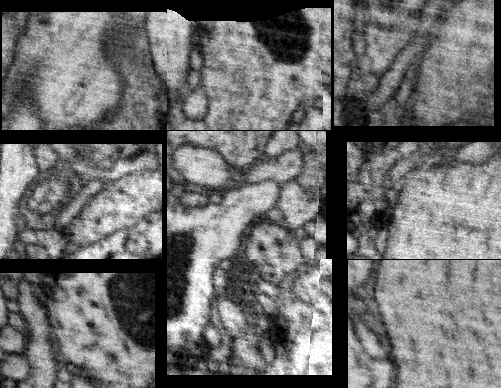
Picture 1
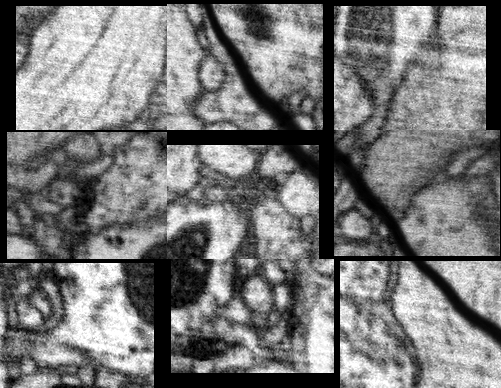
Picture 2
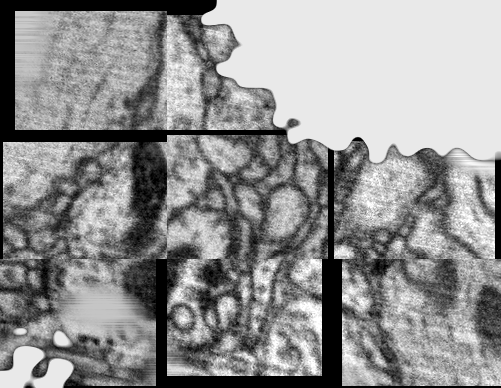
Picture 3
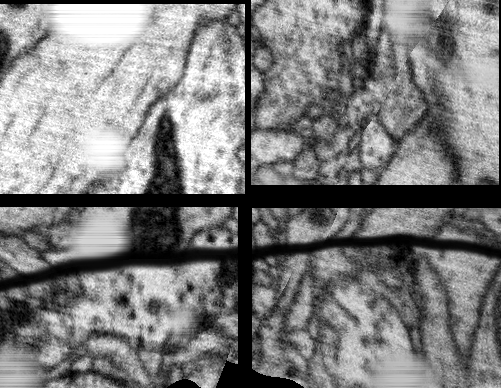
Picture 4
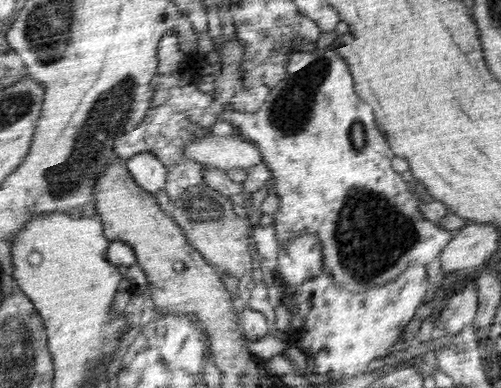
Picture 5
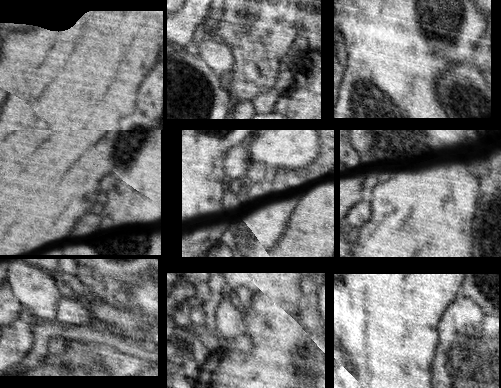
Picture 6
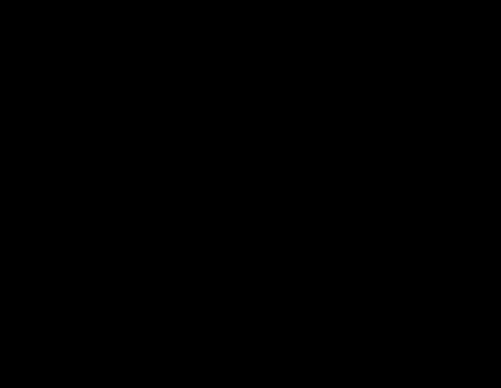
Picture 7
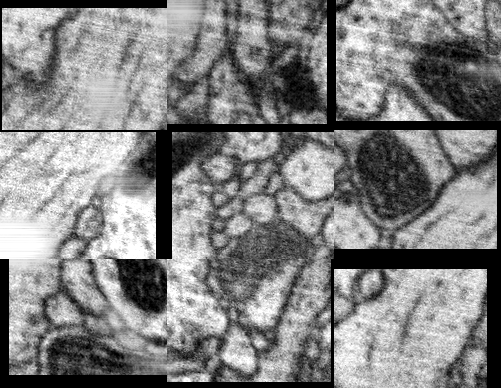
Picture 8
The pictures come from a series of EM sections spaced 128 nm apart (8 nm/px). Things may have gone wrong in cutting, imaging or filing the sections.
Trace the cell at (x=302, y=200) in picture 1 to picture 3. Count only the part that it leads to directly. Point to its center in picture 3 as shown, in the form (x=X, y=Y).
(x=287, y=210)

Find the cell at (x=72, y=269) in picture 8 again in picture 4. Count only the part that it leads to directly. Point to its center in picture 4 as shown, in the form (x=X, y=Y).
(x=28, y=262)

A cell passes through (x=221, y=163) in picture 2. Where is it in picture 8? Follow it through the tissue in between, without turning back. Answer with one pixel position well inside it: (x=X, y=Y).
(x=315, y=172)

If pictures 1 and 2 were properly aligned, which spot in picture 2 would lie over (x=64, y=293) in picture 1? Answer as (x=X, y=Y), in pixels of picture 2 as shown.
(x=77, y=269)

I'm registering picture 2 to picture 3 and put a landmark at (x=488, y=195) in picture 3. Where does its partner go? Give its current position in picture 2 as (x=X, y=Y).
(x=492, y=183)

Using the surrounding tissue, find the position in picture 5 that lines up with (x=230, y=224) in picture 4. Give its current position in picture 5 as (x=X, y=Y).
(x=282, y=215)

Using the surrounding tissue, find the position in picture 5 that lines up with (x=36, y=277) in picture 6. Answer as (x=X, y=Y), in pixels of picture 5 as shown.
(x=451, y=297)

